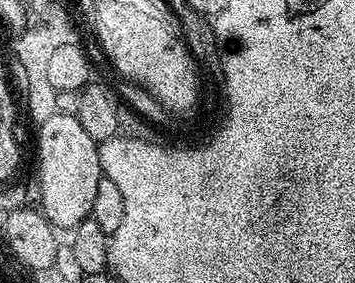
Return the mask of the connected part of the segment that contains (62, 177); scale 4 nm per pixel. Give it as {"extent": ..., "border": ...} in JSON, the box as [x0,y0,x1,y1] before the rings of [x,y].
{"extent":[37,113,104,231],"border":[[[48,113],[39,126],[39,172],[37,187],[42,191],[42,212],[52,227],[74,231],[77,224],[92,217],[95,201],[99,198],[99,182],[104,181],[103,169],[99,163],[99,143],[89,136],[78,122],[75,114]]]}

